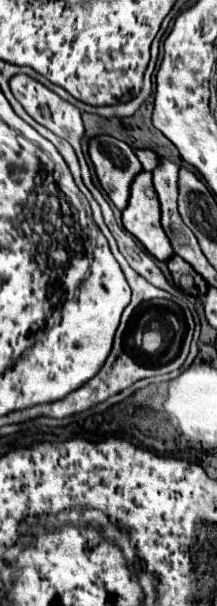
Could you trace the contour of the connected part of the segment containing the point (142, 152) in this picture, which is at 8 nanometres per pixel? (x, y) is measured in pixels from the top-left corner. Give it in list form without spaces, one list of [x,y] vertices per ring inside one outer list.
[[[139,149],[135,153],[137,153],[137,157],[139,157],[139,161],[141,161],[141,165],[143,165],[145,171],[155,171],[157,169],[157,165],[159,165],[157,153],[153,153],[149,149]]]

